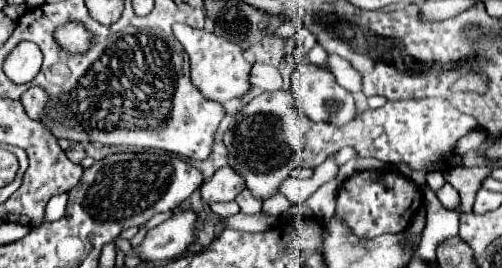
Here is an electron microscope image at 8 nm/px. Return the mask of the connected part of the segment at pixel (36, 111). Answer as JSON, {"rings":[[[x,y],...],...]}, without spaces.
{"rings":[[[40,86],[28,88],[28,90],[22,94],[22,98],[20,98],[26,114],[28,114],[32,120],[38,120],[38,122],[40,122],[40,120],[44,118],[44,114],[46,114],[48,100],[50,100],[48,92],[46,92],[44,88],[40,88]]]}

